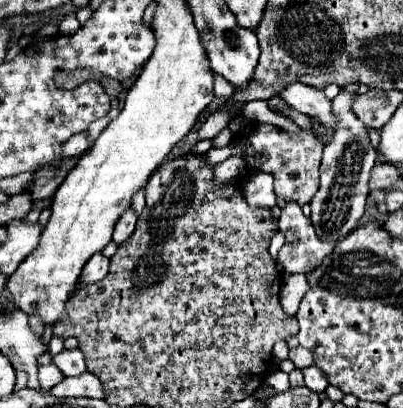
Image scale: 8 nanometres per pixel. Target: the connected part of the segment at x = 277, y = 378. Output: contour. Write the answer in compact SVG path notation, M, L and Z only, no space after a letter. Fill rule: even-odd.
M275 369L275 371L269 371L269 375L267 375L267 379L265 379L275 391L287 391L291 385L289 385L289 377L287 377L287 373L283 373L283 371L279 371L279 369Z

